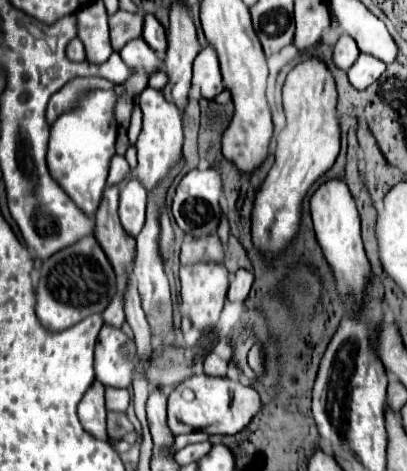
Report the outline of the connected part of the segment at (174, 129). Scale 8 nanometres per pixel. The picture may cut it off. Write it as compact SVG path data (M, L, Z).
M146 87L140 93L140 109L142 109L142 131L136 141L136 149L138 149L136 177L144 183L148 191L152 191L156 183L160 183L166 177L170 167L180 159L182 119L180 119L180 109L172 105L170 101L166 101L162 91L152 89L152 87Z

